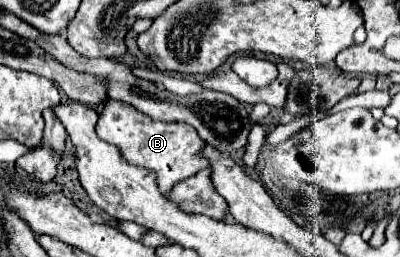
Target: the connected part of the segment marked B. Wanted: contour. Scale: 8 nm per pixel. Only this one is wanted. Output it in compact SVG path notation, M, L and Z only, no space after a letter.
M110 99L110 103L102 109L96 133L100 139L116 145L120 149L120 155L130 165L140 165L156 173L156 183L160 187L160 193L168 193L176 183L188 179L190 175L196 175L200 169L204 169L208 163L198 155L202 149L202 139L194 131L194 127L186 123L162 123L152 121L148 115L140 113L138 109L132 109L130 105L122 101Z

